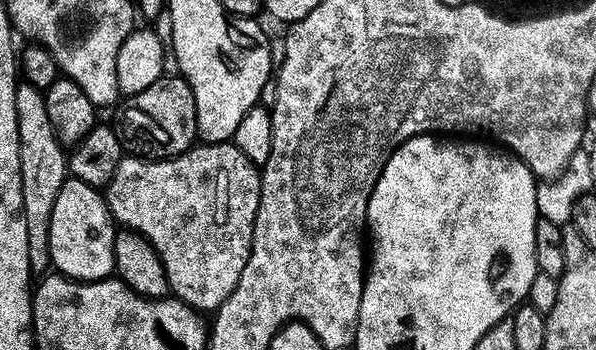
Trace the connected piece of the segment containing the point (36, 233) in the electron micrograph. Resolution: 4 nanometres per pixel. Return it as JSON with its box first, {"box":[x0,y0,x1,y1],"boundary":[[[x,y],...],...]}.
{"box":[17,82,69,274],"boundary":[[[26,82],[20,83],[17,90],[17,126],[21,146],[21,194],[25,194],[25,226],[29,226],[31,271],[43,274],[52,267],[53,210],[69,179],[69,152],[57,138],[53,122],[49,122],[46,95]]]}

